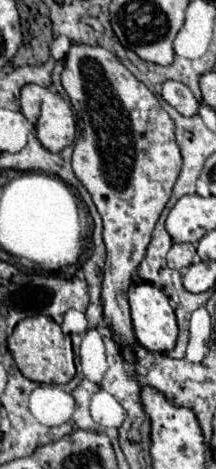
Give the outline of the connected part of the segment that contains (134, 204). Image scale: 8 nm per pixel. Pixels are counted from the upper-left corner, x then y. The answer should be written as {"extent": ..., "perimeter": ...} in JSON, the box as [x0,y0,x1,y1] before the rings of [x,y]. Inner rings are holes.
{"extent":[61,44,181,344],"perimeter":[[[73,44],[61,76],[77,112],[79,140],[73,150],[73,172],[89,190],[103,218],[107,262],[103,270],[103,310],[117,344],[135,344],[127,288],[137,264],[145,258],[151,232],[181,172],[175,124],[153,92],[137,80],[113,52],[101,46]]]}

